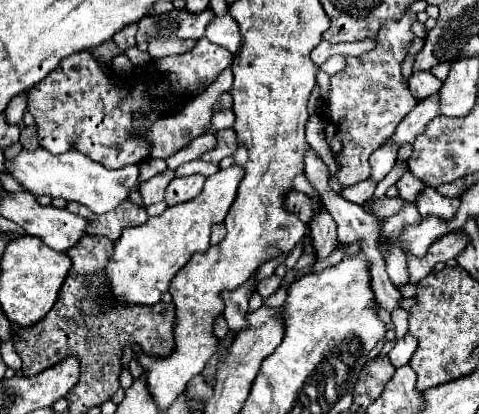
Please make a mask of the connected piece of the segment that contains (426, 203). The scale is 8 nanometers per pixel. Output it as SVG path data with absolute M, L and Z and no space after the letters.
M424 187L424 191L420 191L414 203L422 217L440 215L442 219L452 219L452 215L456 213L456 207L460 205L460 199L450 199L450 197L440 195L434 187Z

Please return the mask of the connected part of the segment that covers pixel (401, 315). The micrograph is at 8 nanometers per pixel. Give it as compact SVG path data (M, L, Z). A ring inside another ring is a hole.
M400 309L400 311L394 311L392 313L392 323L394 323L394 331L396 331L396 337L404 337L408 333L408 311Z

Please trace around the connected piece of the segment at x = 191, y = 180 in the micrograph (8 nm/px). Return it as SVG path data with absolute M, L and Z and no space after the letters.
M204 175L176 177L176 179L168 185L168 191L166 191L166 205L172 207L172 205L178 205L178 203L184 203L184 201L194 199L194 197L202 191L204 181L206 181Z

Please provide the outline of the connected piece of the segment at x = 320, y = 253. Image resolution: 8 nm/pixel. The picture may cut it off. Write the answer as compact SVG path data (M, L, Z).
M320 211L318 215L314 215L314 219L310 221L310 237L316 249L316 261L326 259L338 245L336 239L336 223L334 219L328 215L328 211Z

